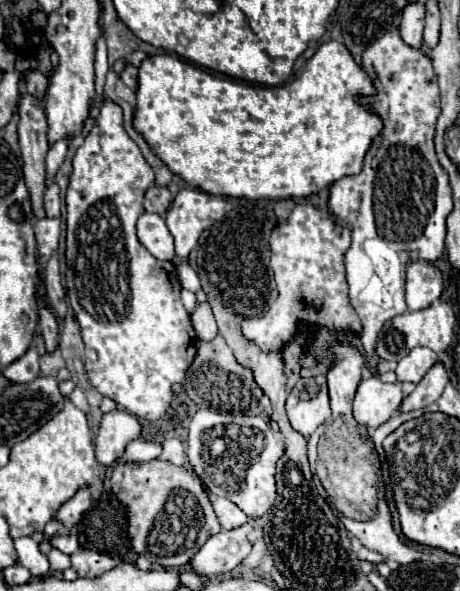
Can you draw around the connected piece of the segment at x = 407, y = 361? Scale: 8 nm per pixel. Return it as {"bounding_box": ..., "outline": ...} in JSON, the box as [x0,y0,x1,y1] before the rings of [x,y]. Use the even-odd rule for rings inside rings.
{"bounding_box":[396,348,438,384],"outline":[[[414,348],[408,356],[404,356],[396,366],[396,378],[400,382],[414,382],[418,384],[424,374],[438,362],[438,354],[430,348]]]}

